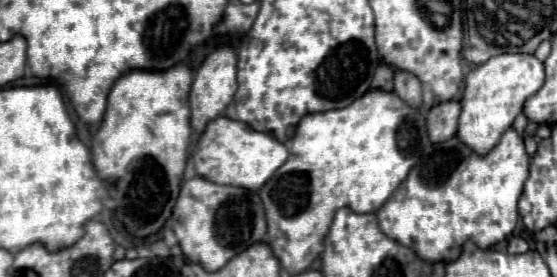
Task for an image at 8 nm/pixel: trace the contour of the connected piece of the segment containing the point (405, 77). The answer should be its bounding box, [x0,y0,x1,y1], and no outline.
[394,70,422,106]

